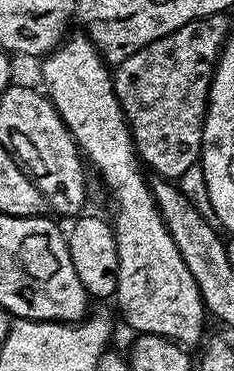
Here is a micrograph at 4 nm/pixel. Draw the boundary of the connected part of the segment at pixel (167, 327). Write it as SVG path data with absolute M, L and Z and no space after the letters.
M77 35L63 39L41 61L41 87L66 123L66 129L74 135L79 153L89 163L90 160L94 163L110 191L110 200L114 203L112 227L120 254L118 312L126 319L131 333L151 332L183 346L201 345L204 340L202 323L208 316L196 278L192 278L188 266L184 266L184 258L180 258L180 250L176 250L176 242L172 242L172 234L158 213L148 180L146 184L147 173L134 147L130 123L116 98L111 69L90 37Z

